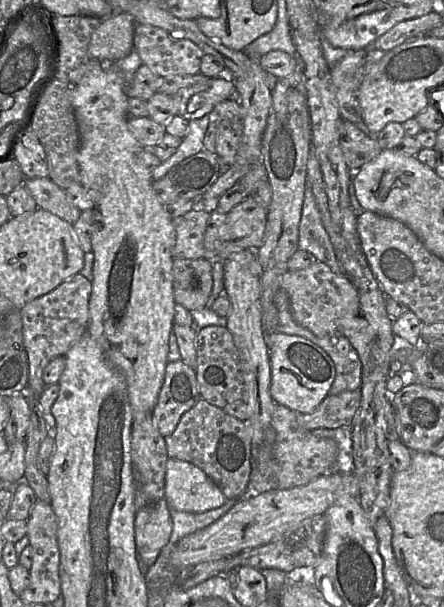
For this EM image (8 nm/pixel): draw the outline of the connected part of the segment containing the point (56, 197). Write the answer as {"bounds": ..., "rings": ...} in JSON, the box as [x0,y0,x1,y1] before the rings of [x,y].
{"bounds":[23,177,83,224],"rings":[[[48,177],[25,178],[23,185],[35,199],[37,208],[49,211],[70,224],[74,224],[83,212],[69,201],[65,189]]]}

